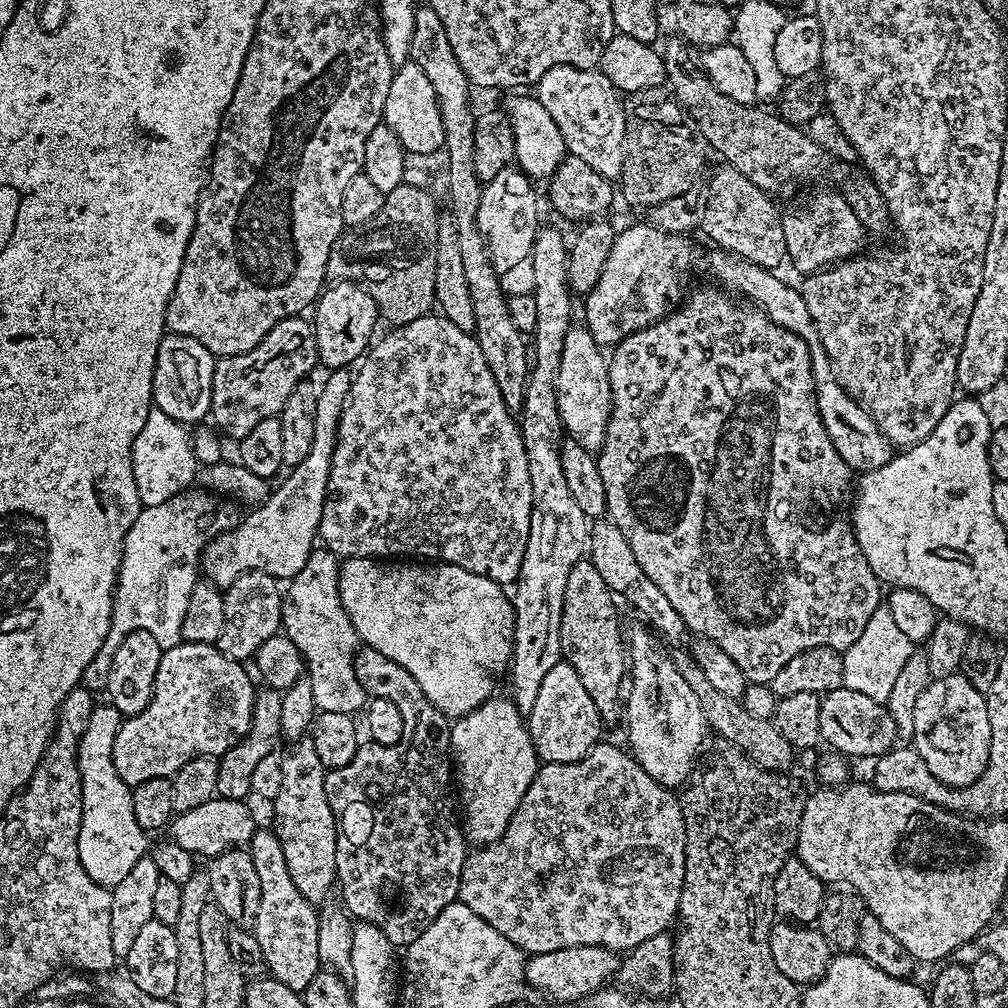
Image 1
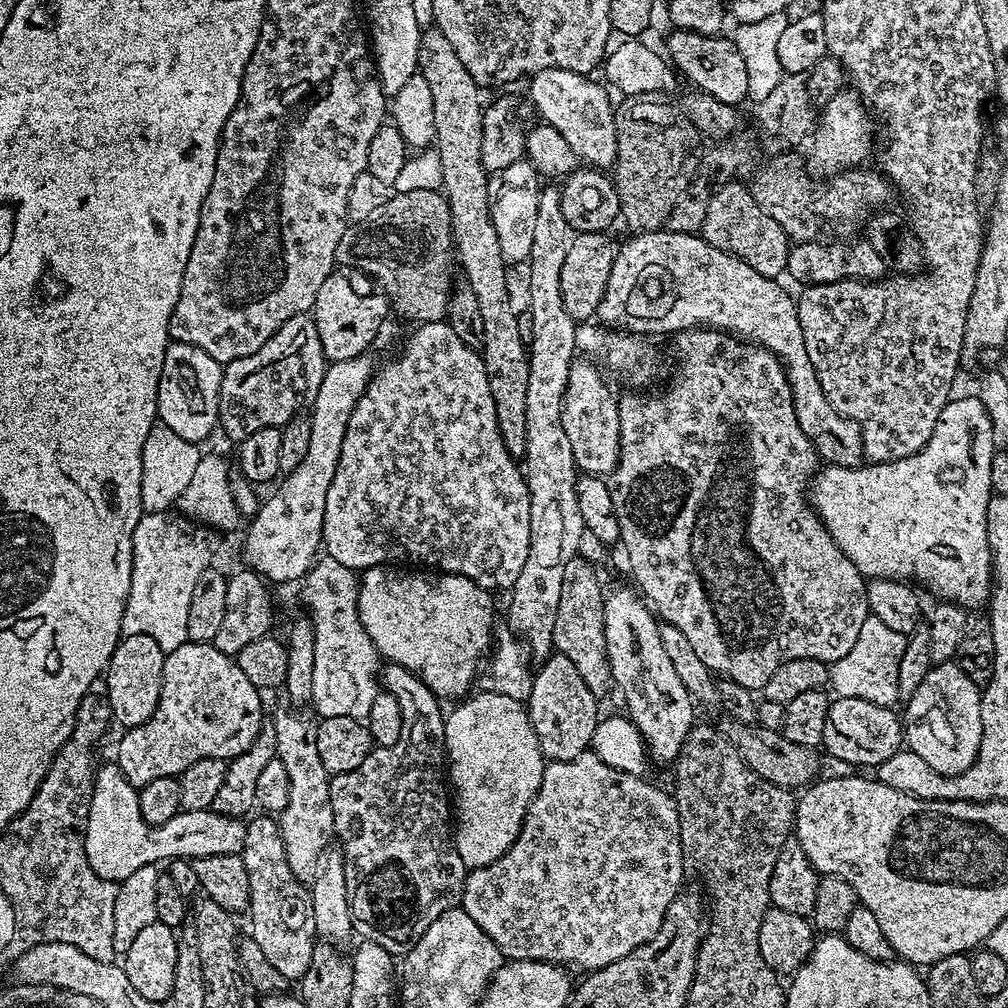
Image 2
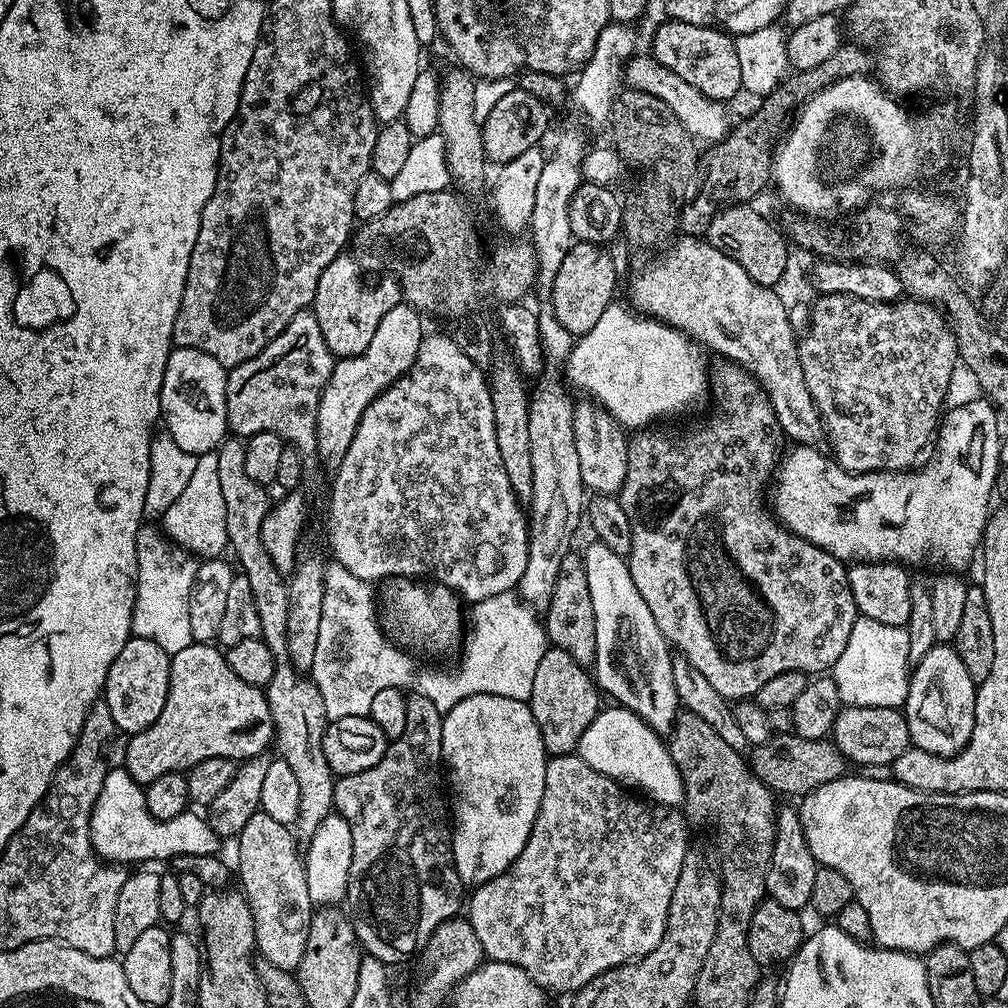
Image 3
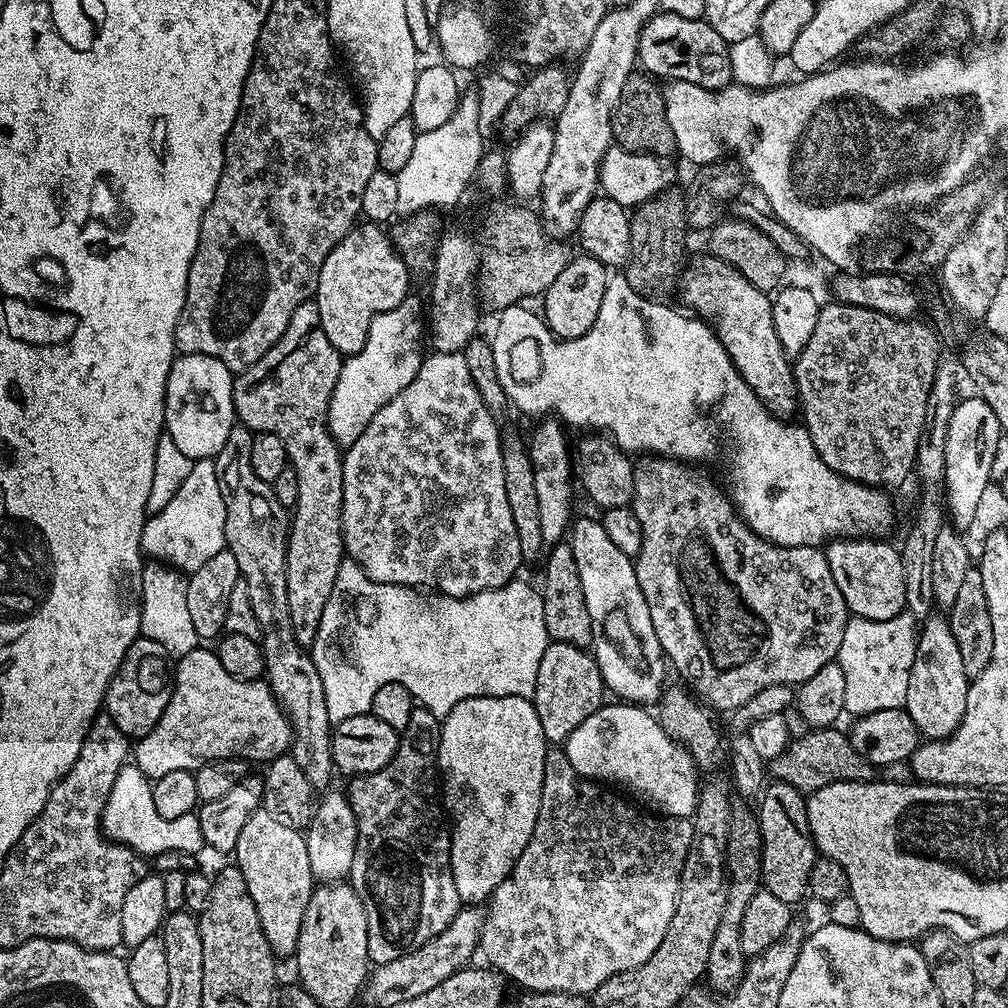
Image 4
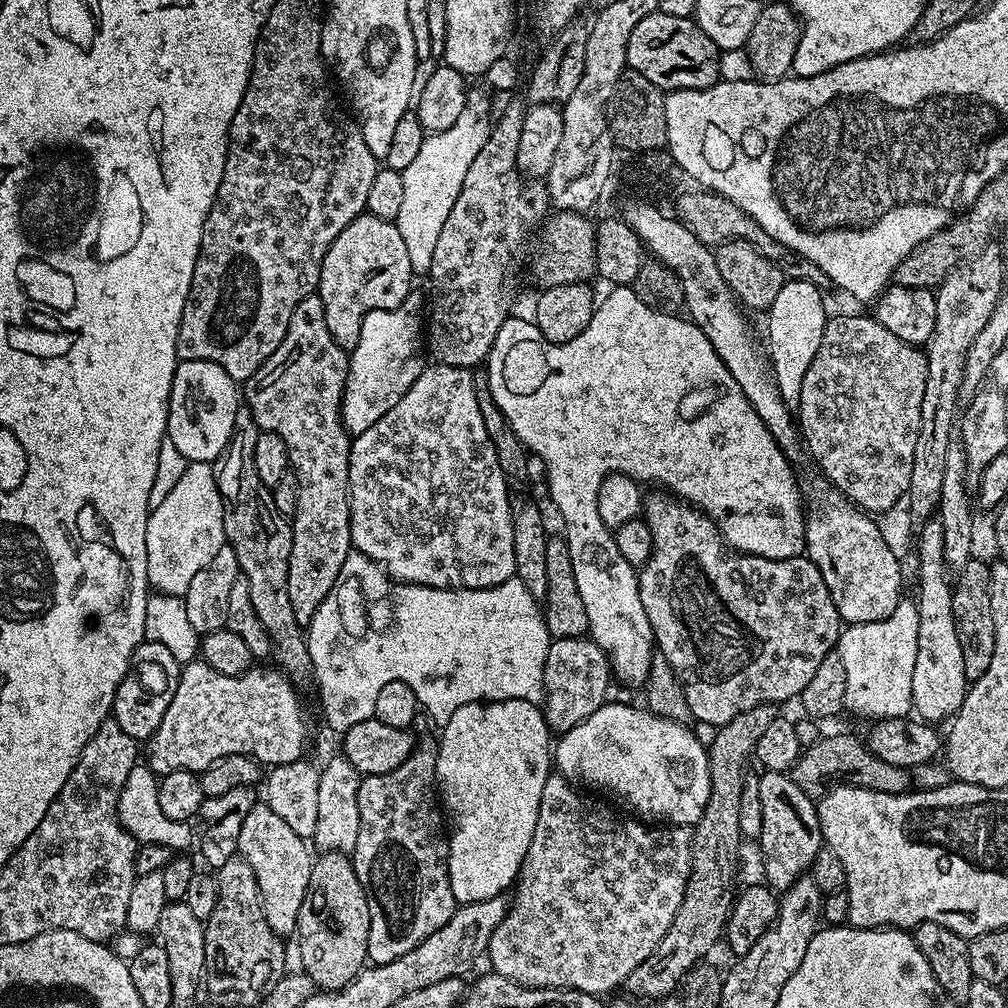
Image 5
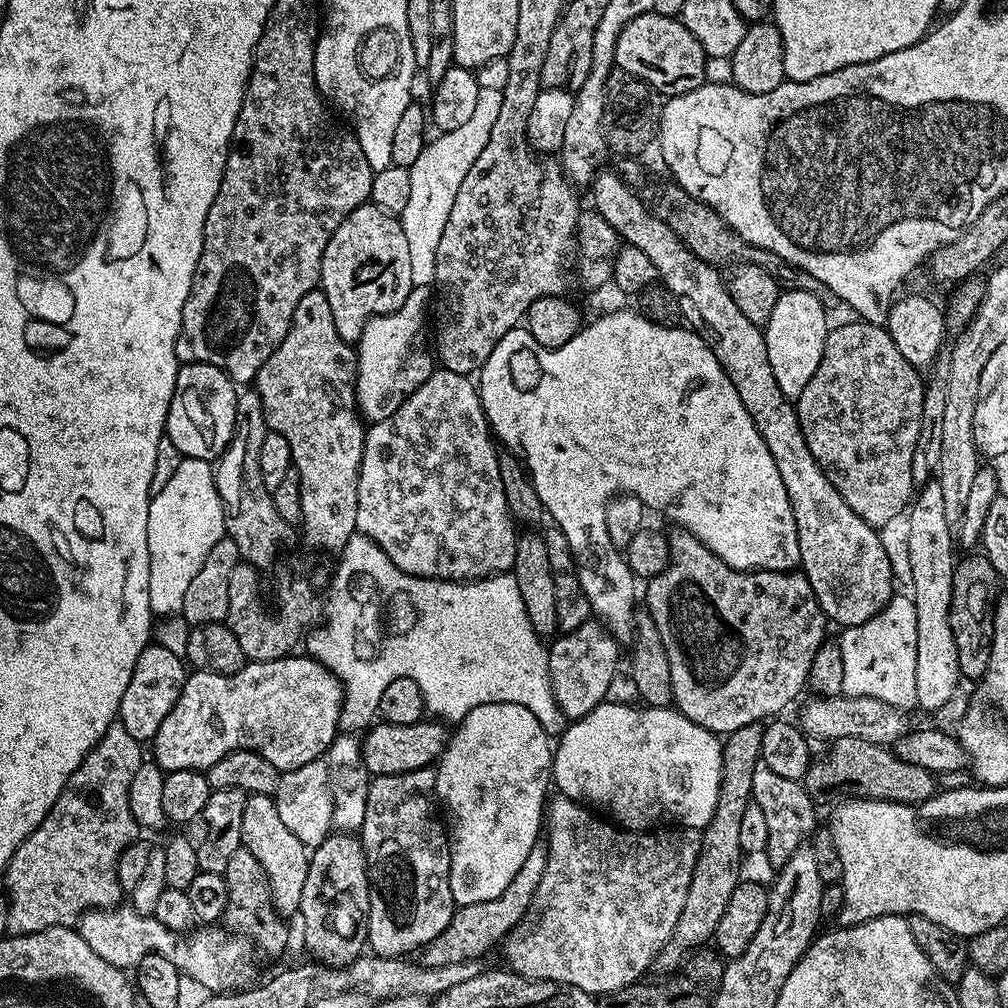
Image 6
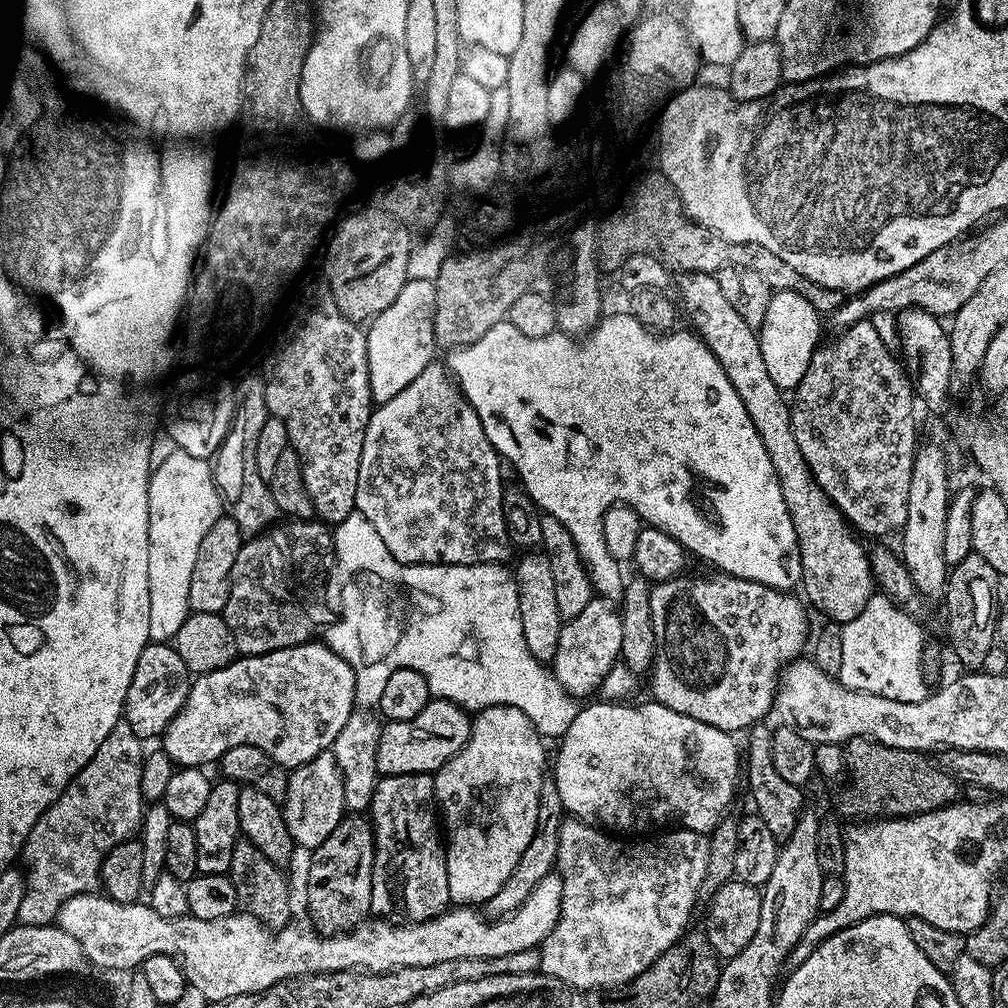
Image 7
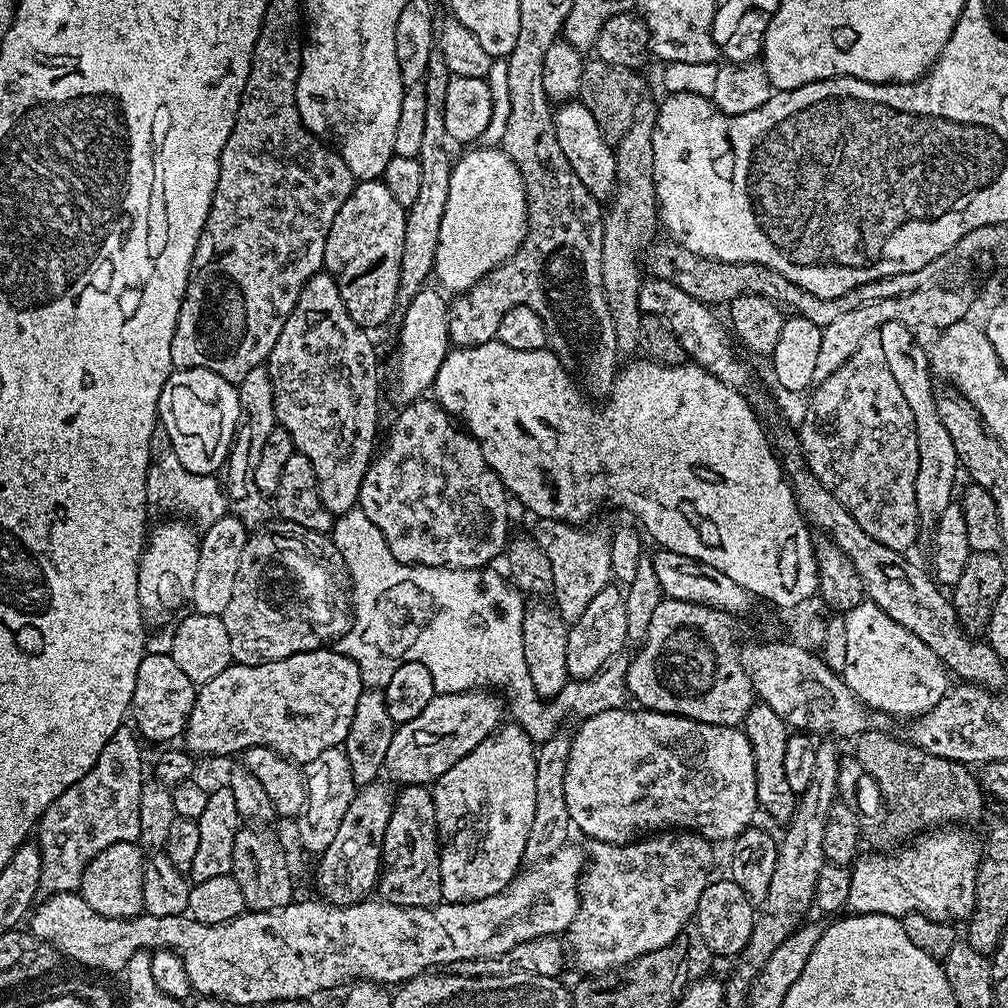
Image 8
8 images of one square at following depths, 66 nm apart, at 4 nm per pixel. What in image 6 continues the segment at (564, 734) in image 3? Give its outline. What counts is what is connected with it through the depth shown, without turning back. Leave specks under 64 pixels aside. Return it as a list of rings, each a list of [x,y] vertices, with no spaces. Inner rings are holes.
[[[592,618],[572,632],[557,635],[551,641],[548,648],[550,682],[565,721],[580,720],[590,714],[590,710],[609,699],[608,691],[612,688],[612,679],[615,678],[616,667],[620,664],[619,647],[621,645],[616,637],[603,623]]]

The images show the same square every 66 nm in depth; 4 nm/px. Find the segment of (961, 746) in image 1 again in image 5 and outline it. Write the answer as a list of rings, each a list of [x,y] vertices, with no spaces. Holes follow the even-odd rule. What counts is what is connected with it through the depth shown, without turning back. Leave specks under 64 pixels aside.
[[[931,518],[923,524],[918,534],[920,538],[916,564],[919,568],[920,589],[914,595],[918,610],[918,658],[914,658],[912,706],[921,721],[947,721],[962,706],[970,681],[962,666],[962,646],[958,642],[958,630],[954,630],[953,585],[944,581],[946,565],[942,554],[942,522],[939,518]]]

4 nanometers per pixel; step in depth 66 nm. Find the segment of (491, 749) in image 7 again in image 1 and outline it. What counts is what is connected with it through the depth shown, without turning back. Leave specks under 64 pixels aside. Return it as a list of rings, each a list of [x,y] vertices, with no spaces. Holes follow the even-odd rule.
[[[493,698],[470,714],[459,717],[451,725],[450,731],[450,755],[454,765],[454,780],[458,785],[464,835],[472,846],[492,844],[504,836],[514,810],[518,810],[530,782],[536,777],[538,757],[528,733],[528,725],[511,699]]]

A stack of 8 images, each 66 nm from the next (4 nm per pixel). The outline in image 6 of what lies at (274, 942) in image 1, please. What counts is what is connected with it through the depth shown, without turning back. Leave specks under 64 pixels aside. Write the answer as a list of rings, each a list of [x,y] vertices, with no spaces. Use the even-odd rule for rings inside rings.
[[[249,795],[246,810],[242,813],[240,843],[246,850],[250,850],[250,854],[254,854],[254,858],[258,858],[262,870],[266,870],[272,905],[276,907],[276,911],[285,918],[295,917],[299,913],[302,902],[302,886],[306,886],[306,870],[310,852],[282,823],[278,806],[272,796]]]

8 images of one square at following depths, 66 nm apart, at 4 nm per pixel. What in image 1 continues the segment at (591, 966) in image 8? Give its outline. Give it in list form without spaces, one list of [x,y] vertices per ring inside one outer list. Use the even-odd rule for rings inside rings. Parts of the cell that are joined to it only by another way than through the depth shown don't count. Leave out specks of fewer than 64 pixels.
[[[598,742],[592,751],[578,762],[569,764],[541,763],[536,769],[536,777],[530,782],[518,810],[510,818],[508,828],[502,838],[492,844],[486,844],[469,851],[464,857],[462,878],[460,879],[459,903],[470,906],[482,922],[490,922],[498,934],[506,934],[514,946],[518,946],[525,954],[549,952],[550,950],[566,950],[570,946],[594,946],[595,944],[609,948],[617,954],[627,953],[634,946],[646,942],[646,938],[654,938],[665,931],[668,923],[677,919],[680,911],[680,895],[684,885],[684,867],[686,866],[686,838],[684,837],[684,819],[677,793],[664,788],[623,747],[615,748],[612,744]]]

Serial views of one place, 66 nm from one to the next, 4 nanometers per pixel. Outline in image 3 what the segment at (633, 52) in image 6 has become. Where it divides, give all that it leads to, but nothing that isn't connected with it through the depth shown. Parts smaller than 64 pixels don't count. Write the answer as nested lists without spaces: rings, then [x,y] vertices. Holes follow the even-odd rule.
[[[665,19],[663,23],[657,26],[656,33],[652,36],[650,54],[656,61],[662,66],[666,66],[666,70],[674,70],[674,74],[678,74],[678,78],[690,82],[690,86],[697,88],[709,100],[729,102],[728,100],[734,99],[736,95],[741,95],[742,69],[738,66],[735,39],[729,33],[716,26],[690,26],[690,22],[678,22],[677,20]]]

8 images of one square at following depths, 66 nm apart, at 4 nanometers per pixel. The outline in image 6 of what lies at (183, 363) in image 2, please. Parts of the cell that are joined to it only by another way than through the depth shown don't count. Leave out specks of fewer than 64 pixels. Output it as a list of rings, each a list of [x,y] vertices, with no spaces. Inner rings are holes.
[[[181,364],[176,375],[174,398],[170,402],[166,439],[180,451],[181,457],[215,461],[223,454],[236,426],[238,388],[218,366]]]

